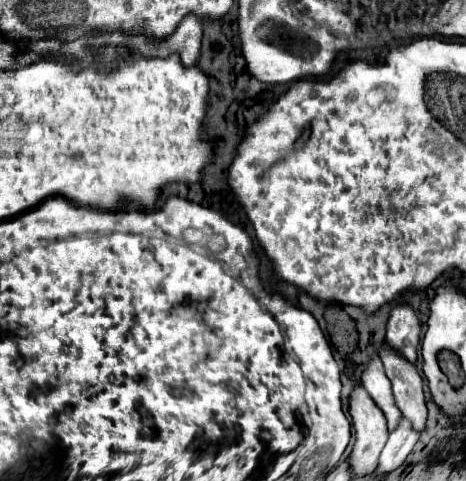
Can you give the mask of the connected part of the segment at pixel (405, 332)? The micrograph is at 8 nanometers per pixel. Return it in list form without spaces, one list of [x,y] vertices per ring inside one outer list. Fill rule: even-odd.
[[[398,306],[392,310],[384,342],[386,346],[394,348],[400,352],[408,362],[416,362],[416,350],[418,350],[418,334],[420,334],[420,324],[408,306]]]

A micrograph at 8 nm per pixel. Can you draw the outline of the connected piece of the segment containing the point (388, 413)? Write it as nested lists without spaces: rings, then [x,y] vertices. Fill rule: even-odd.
[[[374,356],[368,364],[368,368],[362,374],[362,386],[374,400],[374,404],[384,412],[388,430],[396,430],[400,422],[400,412],[396,410],[396,404],[392,402],[392,386],[388,386],[388,378],[384,374],[384,366],[378,356]]]

